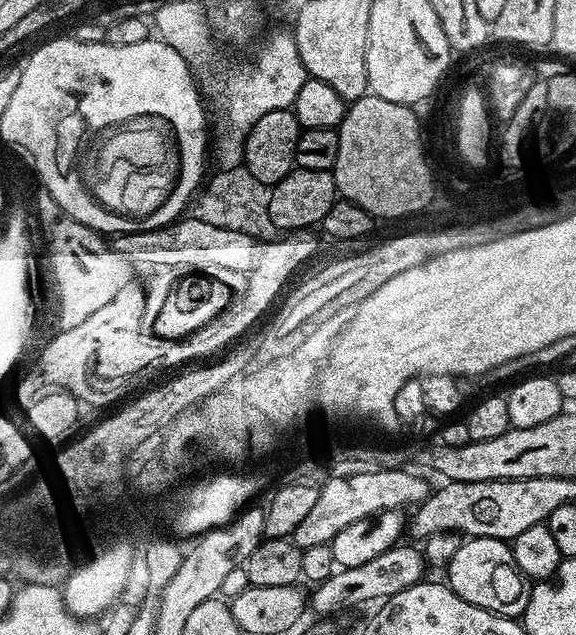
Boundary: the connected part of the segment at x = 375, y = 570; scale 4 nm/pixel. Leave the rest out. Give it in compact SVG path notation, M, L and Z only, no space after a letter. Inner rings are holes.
M399 543L388 551L376 555L376 559L368 559L368 563L360 563L360 567L339 568L328 579L317 582L313 586L314 594L308 597L308 605L322 617L330 617L333 613L346 613L357 605L366 605L369 601L381 603L387 597L400 595L400 591L408 591L417 581L427 576L426 555L421 548Z

